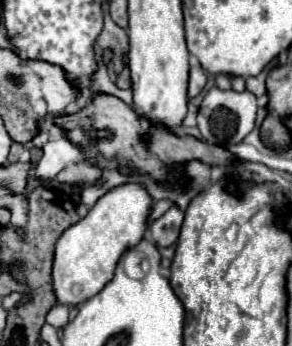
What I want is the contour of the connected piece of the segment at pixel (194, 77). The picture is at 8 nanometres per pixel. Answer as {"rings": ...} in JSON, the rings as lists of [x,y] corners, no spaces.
{"rings":[[[192,57],[190,59],[190,81],[188,81],[188,97],[196,97],[206,85],[206,73],[202,65]]]}

